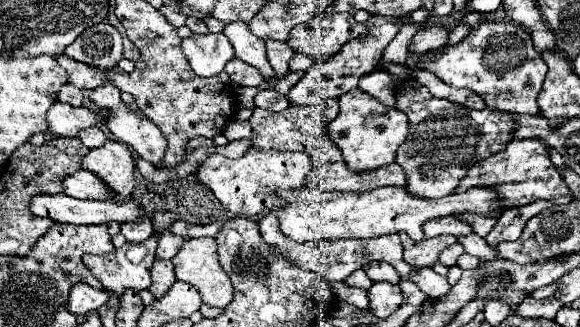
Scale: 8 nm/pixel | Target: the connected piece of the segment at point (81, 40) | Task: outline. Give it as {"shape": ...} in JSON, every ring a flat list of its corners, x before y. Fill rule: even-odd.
{"shape":[[103,20,101,24,87,28,83,36,77,36,75,42,65,48,65,56,101,70,115,70,123,58,121,34]]}

